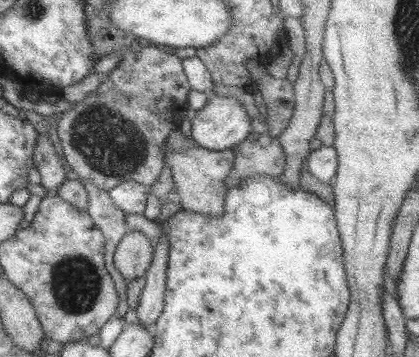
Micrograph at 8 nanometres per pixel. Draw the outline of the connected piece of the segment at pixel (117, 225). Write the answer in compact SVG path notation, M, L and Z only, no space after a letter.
M72 175L75 179L79 179L87 192L86 212L89 214L91 221L97 226L97 229L104 237L104 265L106 270L112 276L115 283L115 292L119 297L115 315L124 326L124 315L128 310L125 295L125 283L122 275L114 268L113 252L117 243L125 235L128 230L125 224L125 213L121 211L108 196L108 192L99 189L90 181L81 180L77 175Z

